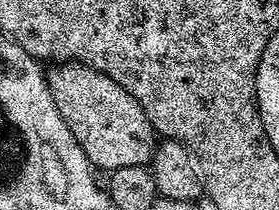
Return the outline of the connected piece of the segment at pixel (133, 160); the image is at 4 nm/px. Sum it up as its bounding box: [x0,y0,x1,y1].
[47,62,158,174]

